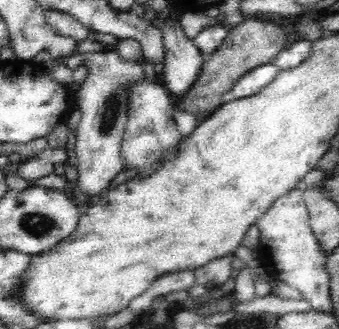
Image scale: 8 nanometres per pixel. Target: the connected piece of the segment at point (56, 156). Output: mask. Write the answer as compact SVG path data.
M46 148L34 157L22 160L17 166L17 172L20 177L26 180L34 181L53 173L56 163L66 162L68 154L64 148L51 149Z

